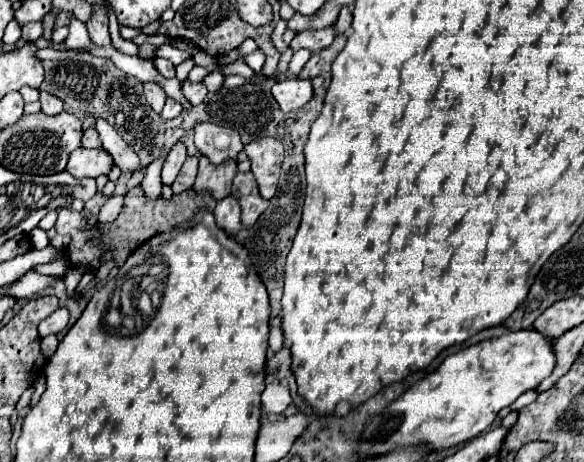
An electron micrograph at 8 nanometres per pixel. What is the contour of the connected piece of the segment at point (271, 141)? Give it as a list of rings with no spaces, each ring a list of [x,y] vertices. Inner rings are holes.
[[[260,138],[244,148],[252,162],[252,174],[258,182],[260,196],[270,200],[278,186],[280,166],[284,158],[284,146],[278,138]]]

